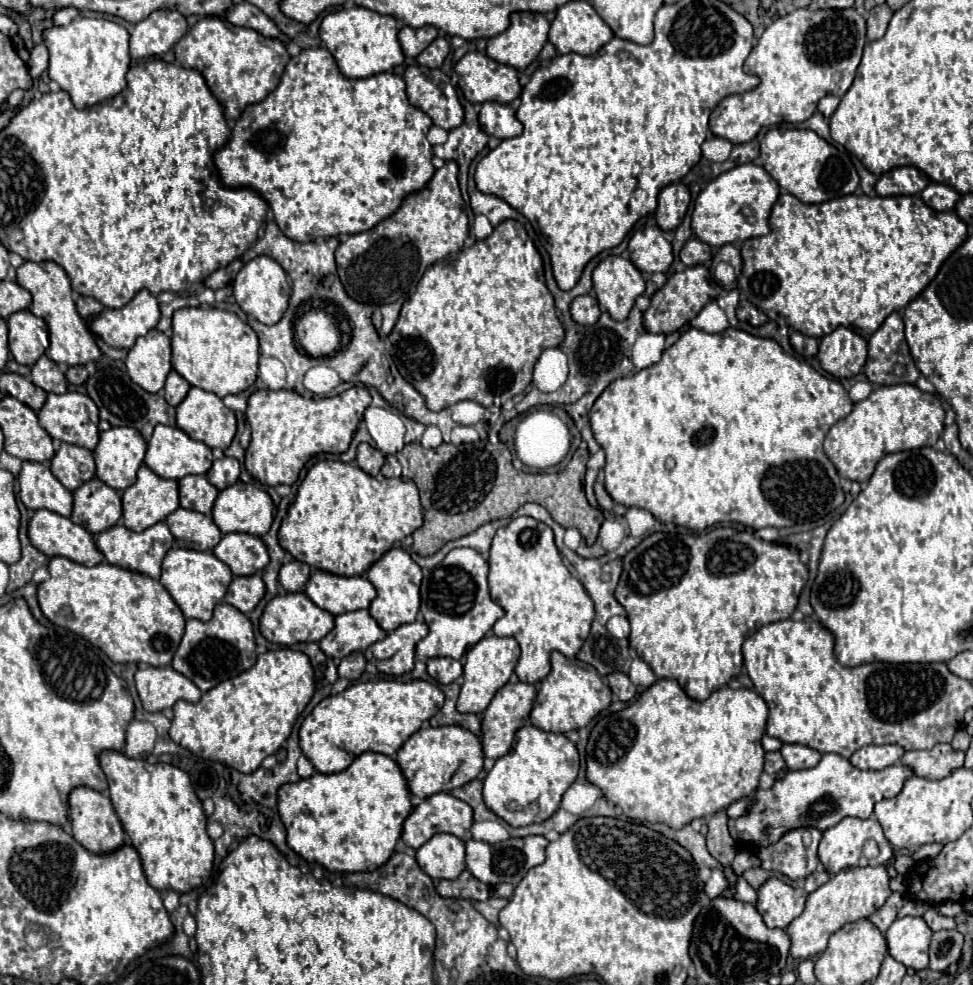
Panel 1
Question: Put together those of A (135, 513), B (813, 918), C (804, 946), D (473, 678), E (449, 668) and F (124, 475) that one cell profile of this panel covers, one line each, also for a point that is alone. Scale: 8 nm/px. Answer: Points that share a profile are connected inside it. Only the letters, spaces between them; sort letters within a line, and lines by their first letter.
A
B C
D
E
F

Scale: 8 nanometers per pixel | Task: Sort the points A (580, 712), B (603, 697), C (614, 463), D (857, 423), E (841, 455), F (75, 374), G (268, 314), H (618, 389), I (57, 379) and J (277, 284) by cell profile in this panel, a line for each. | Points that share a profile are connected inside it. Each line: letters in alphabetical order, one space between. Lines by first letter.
A B
C H
D E
F
G J
I

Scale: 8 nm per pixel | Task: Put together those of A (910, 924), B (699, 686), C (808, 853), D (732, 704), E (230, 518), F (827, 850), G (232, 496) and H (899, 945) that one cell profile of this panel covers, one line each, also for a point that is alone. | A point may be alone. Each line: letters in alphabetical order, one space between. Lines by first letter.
A H
B
C
D
E G
F

